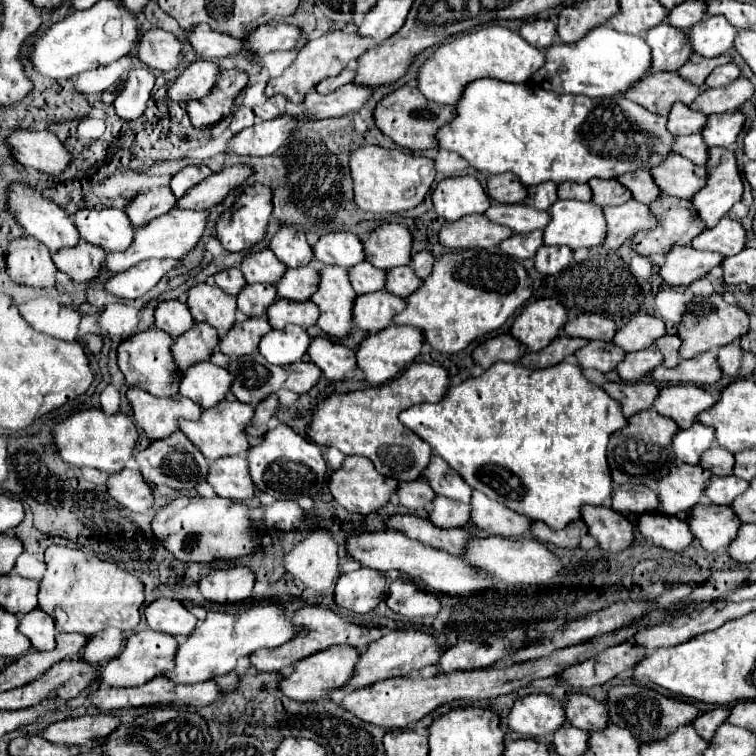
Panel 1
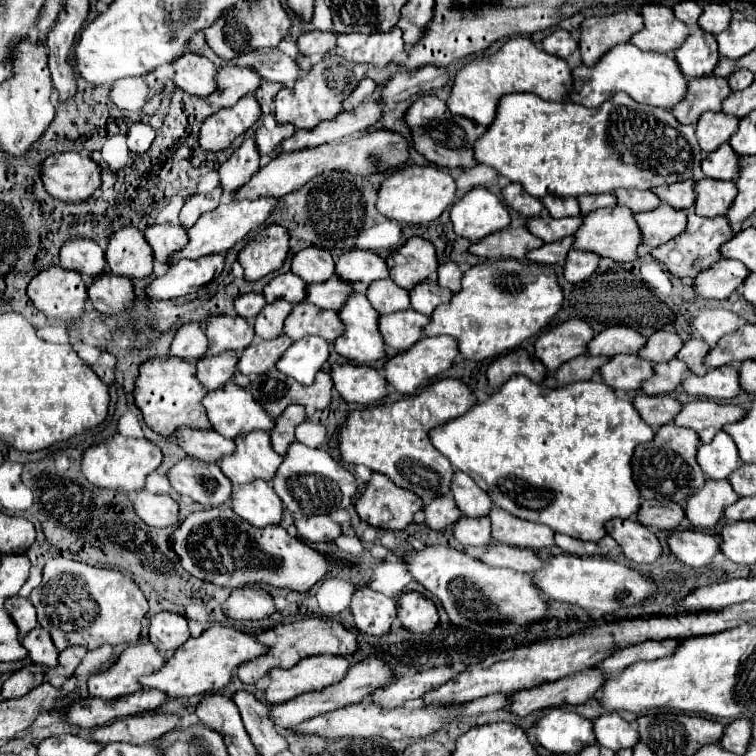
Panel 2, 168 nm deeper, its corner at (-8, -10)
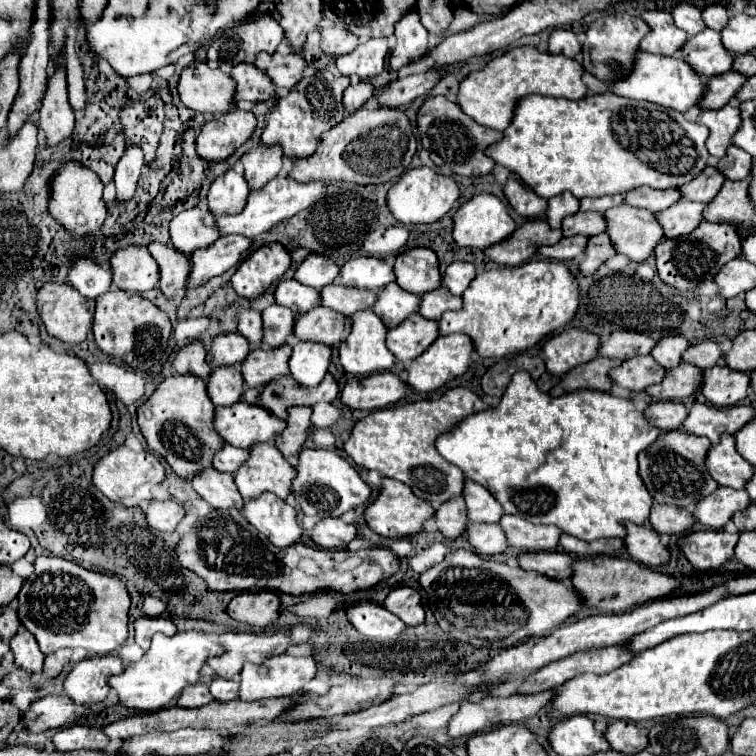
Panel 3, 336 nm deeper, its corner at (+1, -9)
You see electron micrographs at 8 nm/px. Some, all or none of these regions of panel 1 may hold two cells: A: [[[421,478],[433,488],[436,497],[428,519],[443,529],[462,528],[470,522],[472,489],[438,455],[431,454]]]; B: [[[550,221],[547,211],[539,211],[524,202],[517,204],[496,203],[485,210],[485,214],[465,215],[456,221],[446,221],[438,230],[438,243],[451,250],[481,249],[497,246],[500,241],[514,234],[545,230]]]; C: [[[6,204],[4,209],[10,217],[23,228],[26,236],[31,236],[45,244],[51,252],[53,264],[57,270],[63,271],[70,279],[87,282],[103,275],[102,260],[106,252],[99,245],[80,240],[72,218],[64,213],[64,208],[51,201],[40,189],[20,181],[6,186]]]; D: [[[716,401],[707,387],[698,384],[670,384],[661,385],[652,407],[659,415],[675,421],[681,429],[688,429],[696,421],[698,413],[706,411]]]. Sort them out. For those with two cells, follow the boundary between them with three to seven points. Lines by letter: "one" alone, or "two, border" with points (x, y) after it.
A: two, border (436, 495), (442, 494), (469, 504)
B: two, border (483, 215), (496, 224), (508, 227), (514, 233)
C: two, border (79, 239), (72, 246), (59, 248), (51, 254)
D: one

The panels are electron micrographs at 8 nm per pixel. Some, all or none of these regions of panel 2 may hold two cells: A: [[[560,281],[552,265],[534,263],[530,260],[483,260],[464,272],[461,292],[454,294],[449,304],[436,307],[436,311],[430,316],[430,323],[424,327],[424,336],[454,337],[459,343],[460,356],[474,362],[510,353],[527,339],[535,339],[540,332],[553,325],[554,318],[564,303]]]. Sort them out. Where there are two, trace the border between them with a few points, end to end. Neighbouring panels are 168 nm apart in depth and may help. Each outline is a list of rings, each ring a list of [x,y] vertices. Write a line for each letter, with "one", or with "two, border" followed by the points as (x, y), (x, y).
A: one

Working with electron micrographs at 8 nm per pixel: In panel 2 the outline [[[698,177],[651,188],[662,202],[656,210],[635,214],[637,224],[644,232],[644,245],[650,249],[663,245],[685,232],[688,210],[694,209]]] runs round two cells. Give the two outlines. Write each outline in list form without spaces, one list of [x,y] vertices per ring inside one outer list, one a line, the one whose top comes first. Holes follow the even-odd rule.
[[[698,177],[680,181],[679,183],[651,188],[651,191],[656,192],[656,195],[660,196],[662,203],[668,203],[671,207],[688,211],[694,209],[697,181]]]
[[[661,202],[656,210],[635,214],[635,220],[644,232],[644,245],[649,245],[652,249],[685,232],[688,226],[688,212],[686,209],[674,208]]]

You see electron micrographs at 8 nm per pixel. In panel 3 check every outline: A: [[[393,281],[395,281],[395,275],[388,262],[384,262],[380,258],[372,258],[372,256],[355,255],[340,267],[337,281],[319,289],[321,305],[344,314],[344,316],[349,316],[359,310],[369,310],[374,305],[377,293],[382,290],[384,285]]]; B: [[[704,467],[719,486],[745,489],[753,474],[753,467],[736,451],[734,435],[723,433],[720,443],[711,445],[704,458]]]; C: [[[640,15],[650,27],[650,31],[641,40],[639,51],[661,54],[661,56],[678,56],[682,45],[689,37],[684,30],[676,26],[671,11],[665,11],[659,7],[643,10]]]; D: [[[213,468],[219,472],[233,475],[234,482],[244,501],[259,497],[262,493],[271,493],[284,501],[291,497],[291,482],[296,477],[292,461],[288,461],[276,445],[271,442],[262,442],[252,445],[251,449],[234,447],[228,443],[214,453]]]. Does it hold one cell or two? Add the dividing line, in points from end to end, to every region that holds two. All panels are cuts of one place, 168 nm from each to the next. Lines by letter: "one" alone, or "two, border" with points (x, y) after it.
A: two, border (336, 282), (353, 287), (372, 289), (377, 292)
B: one
C: one
D: two, border (248, 449), (247, 458), (234, 474)

